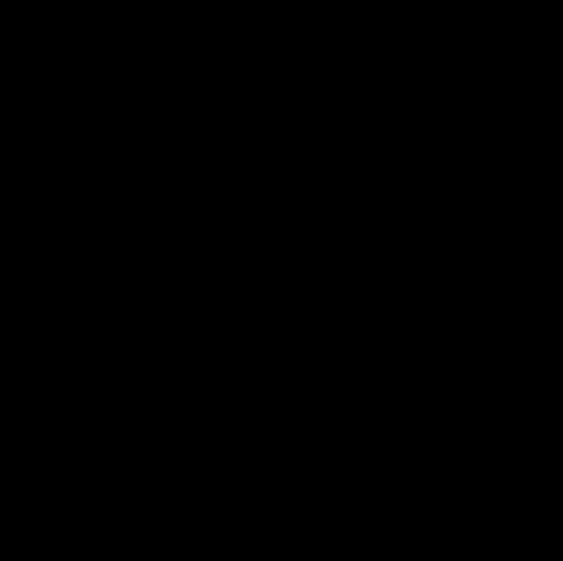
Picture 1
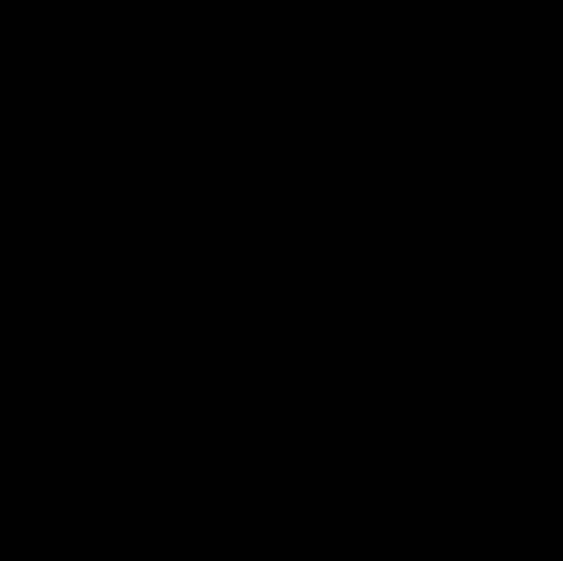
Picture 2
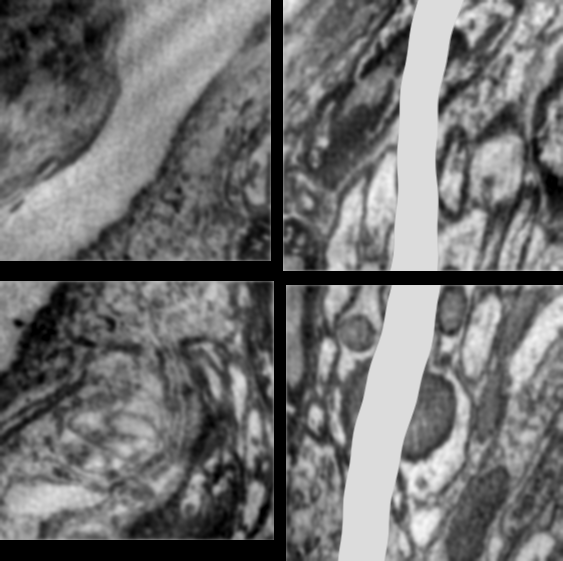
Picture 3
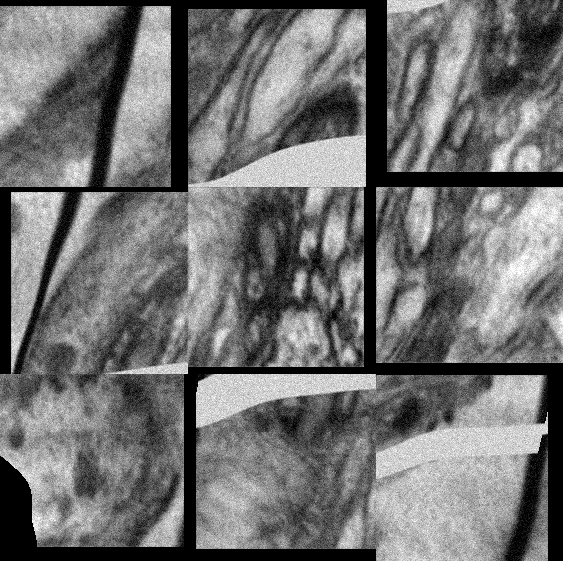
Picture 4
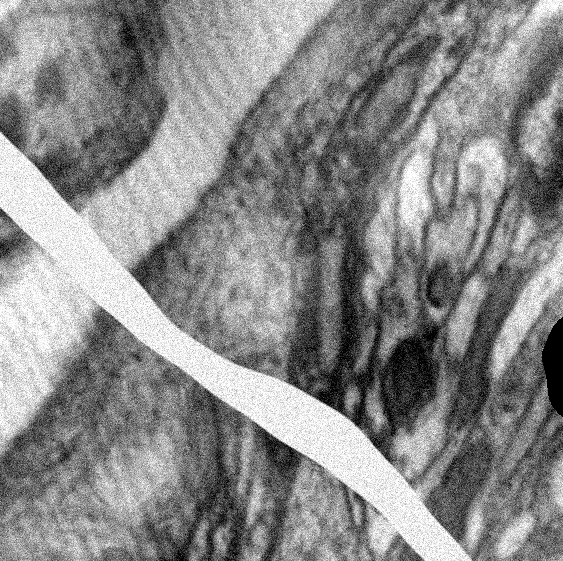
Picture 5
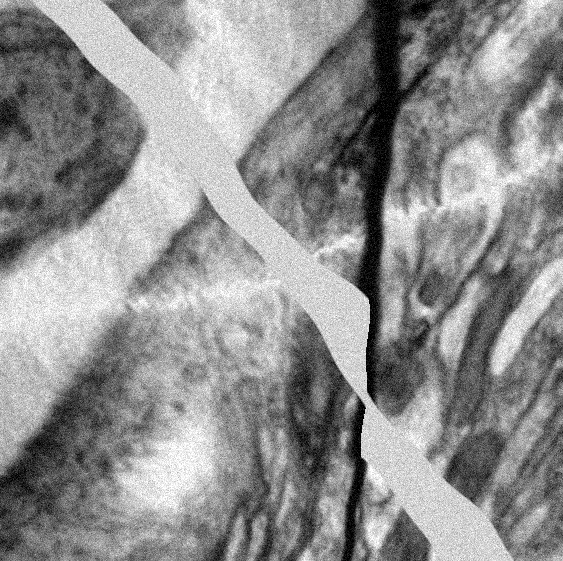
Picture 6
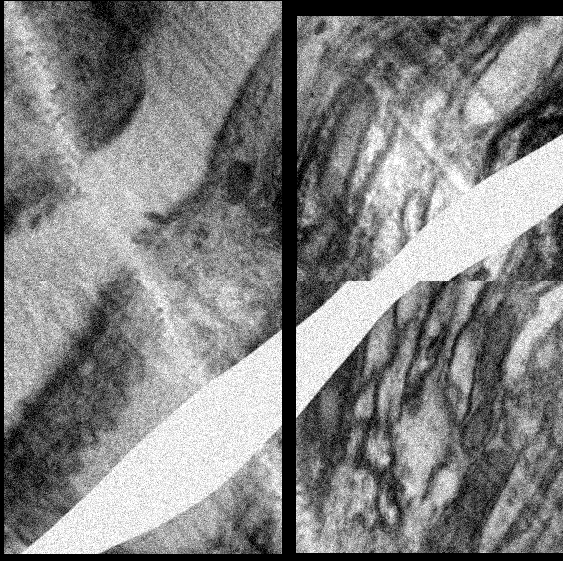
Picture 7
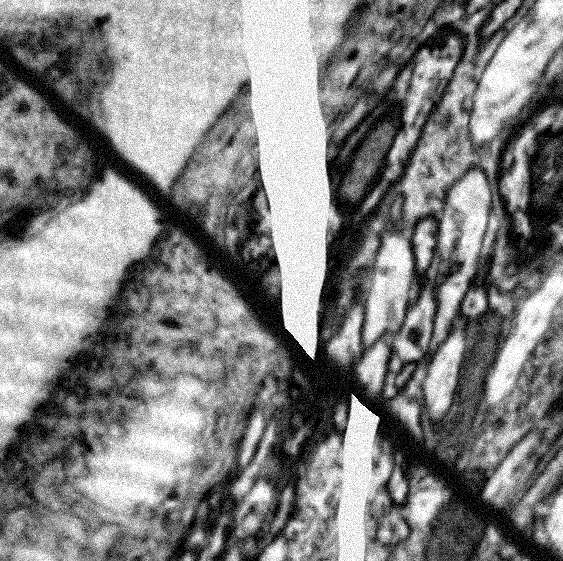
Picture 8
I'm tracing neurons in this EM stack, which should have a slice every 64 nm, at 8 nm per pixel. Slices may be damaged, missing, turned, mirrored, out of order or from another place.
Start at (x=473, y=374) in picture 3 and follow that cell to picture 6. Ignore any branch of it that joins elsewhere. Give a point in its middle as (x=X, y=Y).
(x=457, y=323)

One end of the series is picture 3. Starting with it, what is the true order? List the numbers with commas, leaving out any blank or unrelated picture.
3, 5, 6, 8, 7, 4

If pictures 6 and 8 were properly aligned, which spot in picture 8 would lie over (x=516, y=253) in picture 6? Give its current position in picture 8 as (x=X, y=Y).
(x=496, y=291)

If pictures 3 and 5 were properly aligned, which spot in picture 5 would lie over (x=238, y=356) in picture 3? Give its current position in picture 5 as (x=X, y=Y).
(x=278, y=360)

